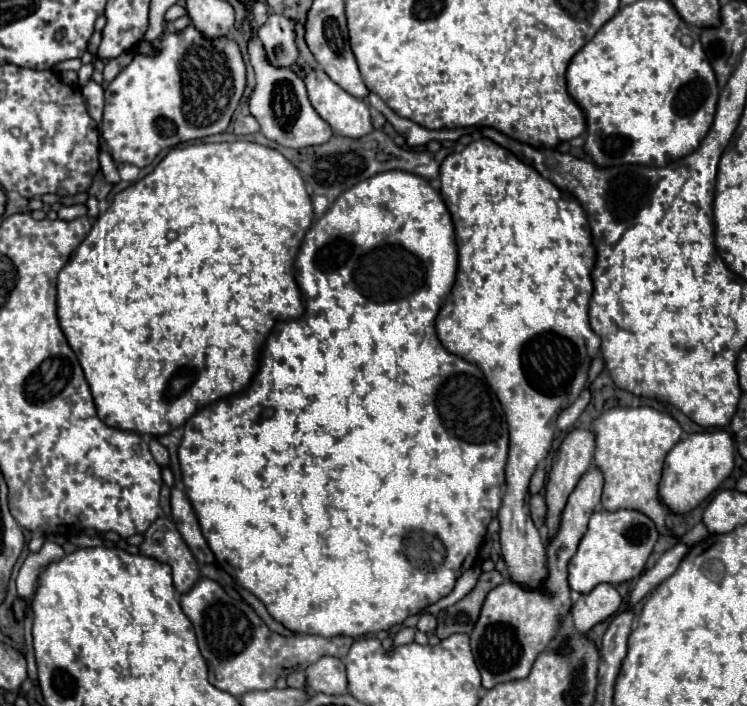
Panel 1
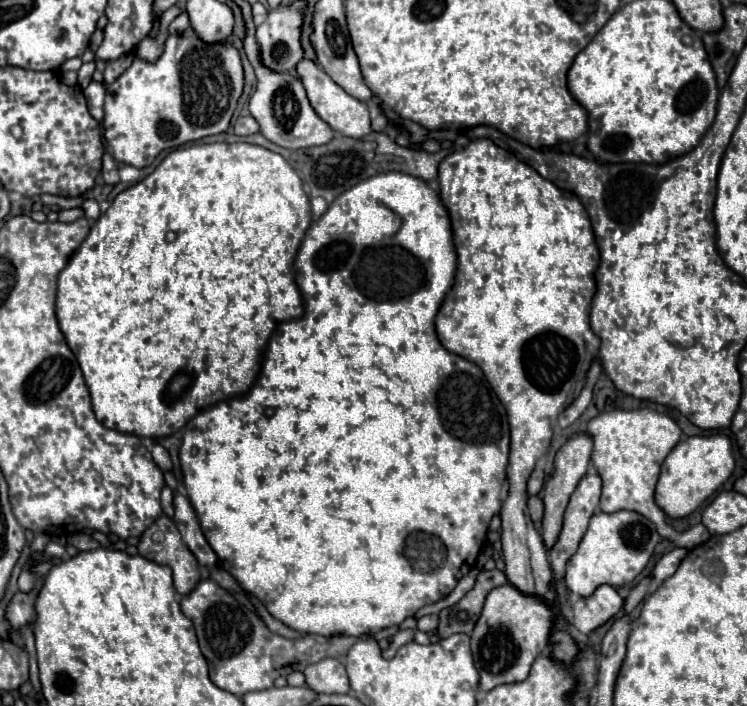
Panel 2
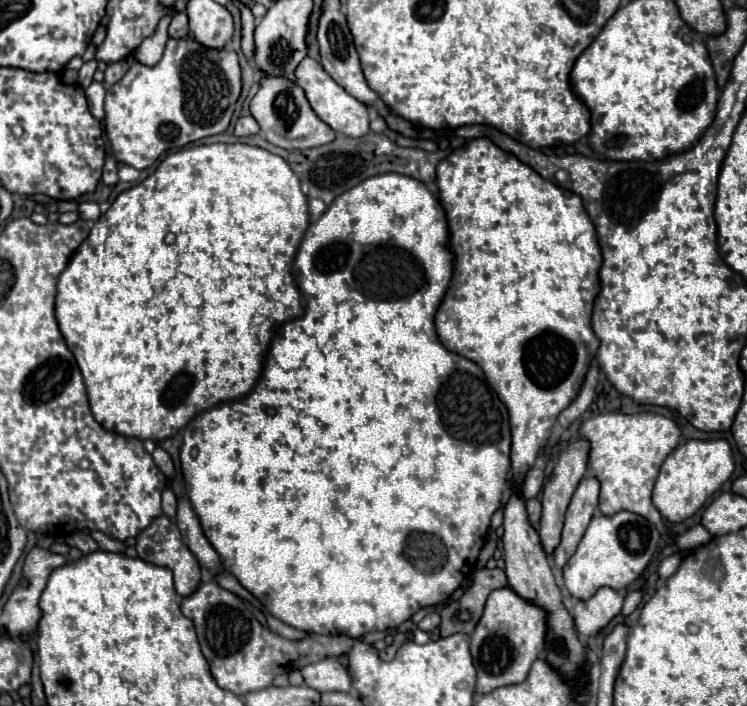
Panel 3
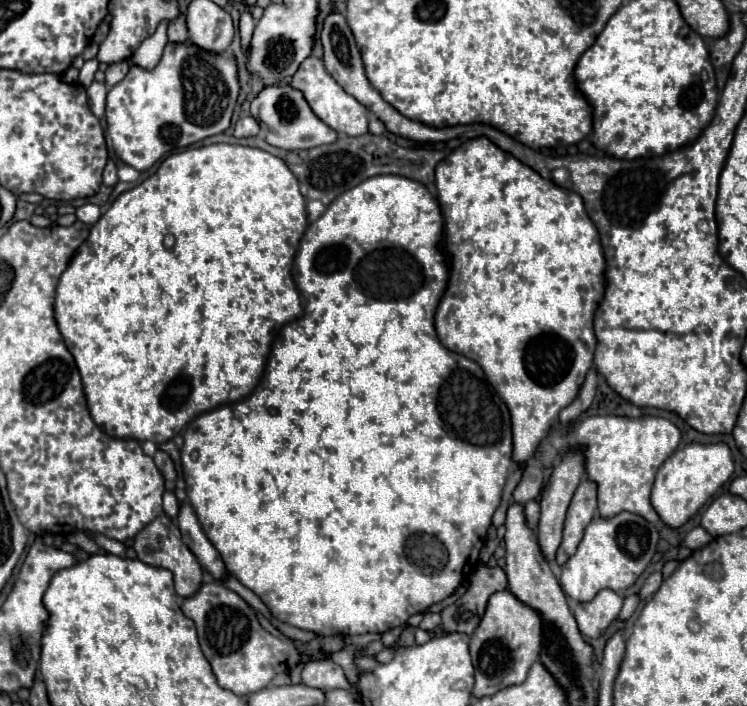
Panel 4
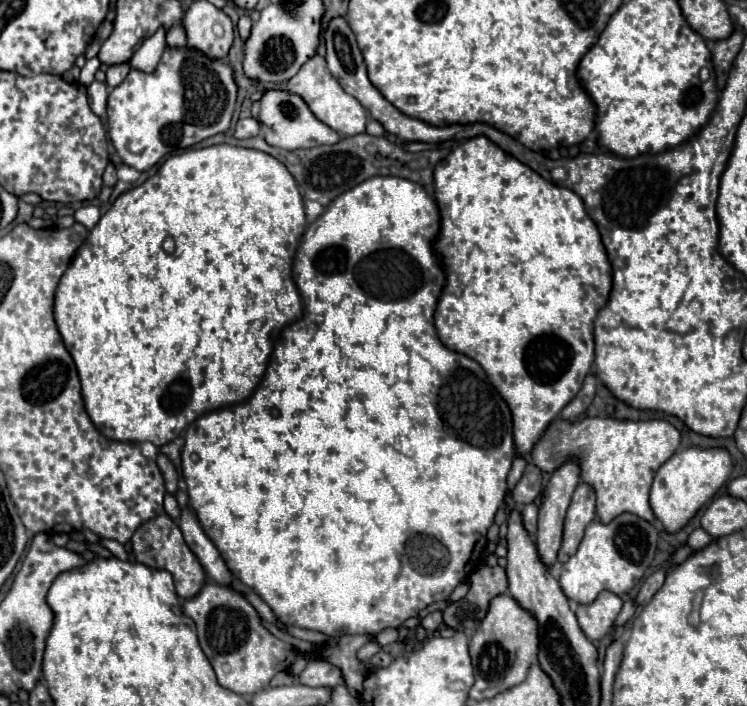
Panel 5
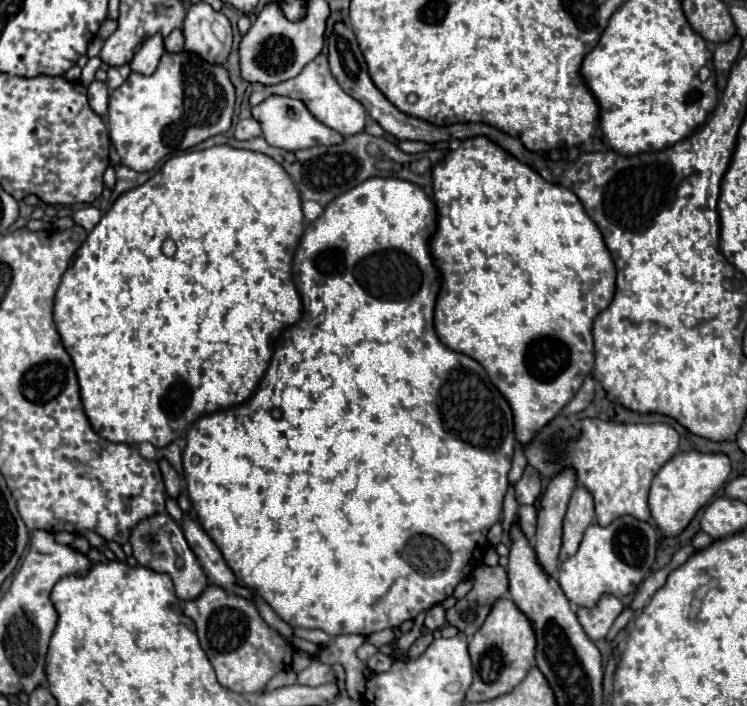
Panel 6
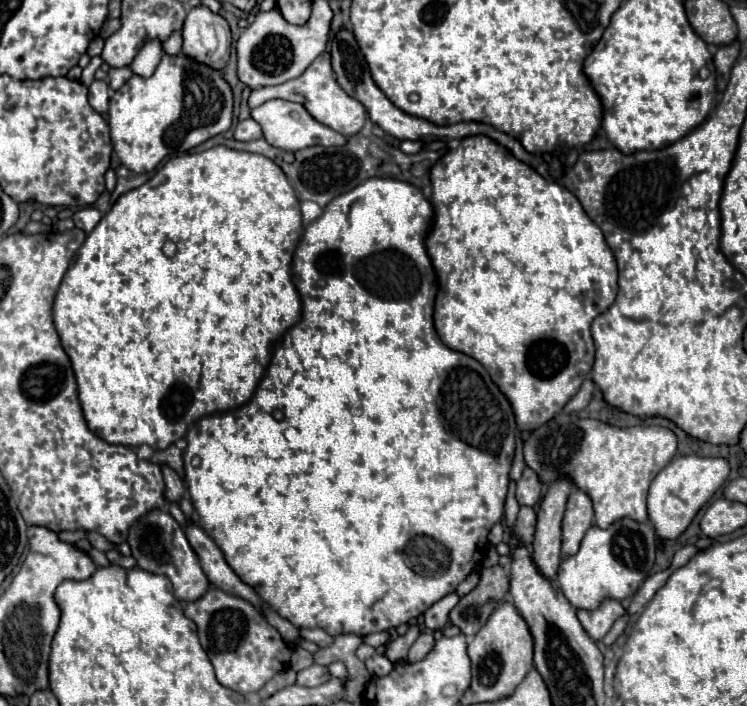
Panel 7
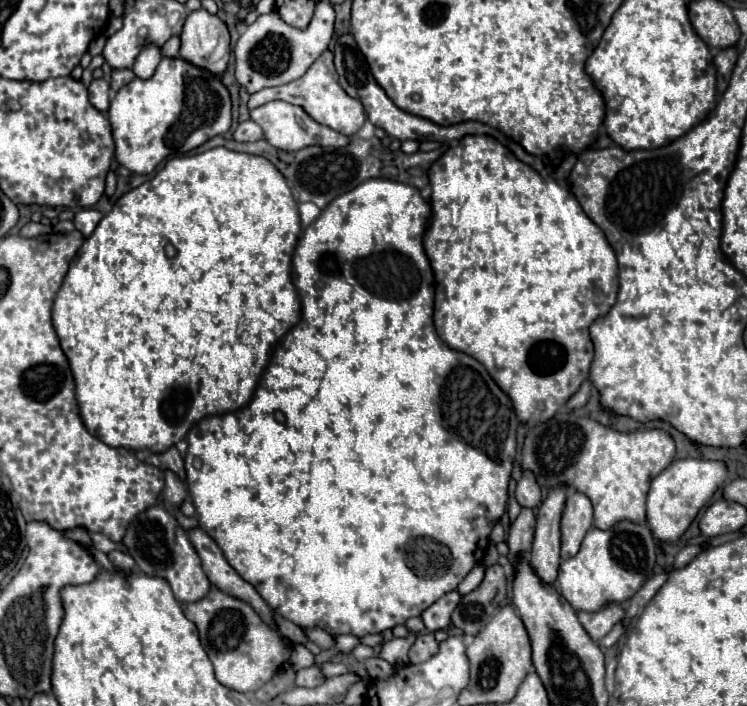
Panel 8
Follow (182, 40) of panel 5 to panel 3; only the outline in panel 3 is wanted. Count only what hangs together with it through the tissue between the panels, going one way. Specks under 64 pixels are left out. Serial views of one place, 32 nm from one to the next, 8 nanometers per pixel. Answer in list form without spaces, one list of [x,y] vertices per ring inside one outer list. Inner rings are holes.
[[[178,12],[168,28],[170,36],[186,36],[188,34],[188,16],[186,12]]]

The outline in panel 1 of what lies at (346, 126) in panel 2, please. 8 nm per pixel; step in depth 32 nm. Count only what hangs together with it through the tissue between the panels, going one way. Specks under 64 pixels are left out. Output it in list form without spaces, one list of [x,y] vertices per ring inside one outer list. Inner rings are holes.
[[[320,68],[310,70],[304,76],[304,82],[306,82],[308,96],[310,96],[310,102],[312,102],[314,110],[332,126],[334,132],[338,132],[342,136],[348,136],[348,138],[360,138],[360,136],[366,136],[368,132],[374,130],[372,120],[370,120],[370,106],[368,106],[368,102],[348,94],[346,90],[342,90],[336,82],[332,82],[328,78],[328,74],[324,70],[320,70]]]

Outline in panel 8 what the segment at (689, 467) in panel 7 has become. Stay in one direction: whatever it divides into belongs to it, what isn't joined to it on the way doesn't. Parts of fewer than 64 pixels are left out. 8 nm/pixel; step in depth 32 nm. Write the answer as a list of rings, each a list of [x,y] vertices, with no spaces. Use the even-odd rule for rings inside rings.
[[[682,458],[674,460],[666,470],[662,470],[650,484],[648,492],[648,526],[652,528],[654,536],[664,542],[678,540],[690,522],[696,518],[702,506],[706,506],[712,494],[722,486],[726,480],[726,464],[720,460],[700,460],[700,458]]]

